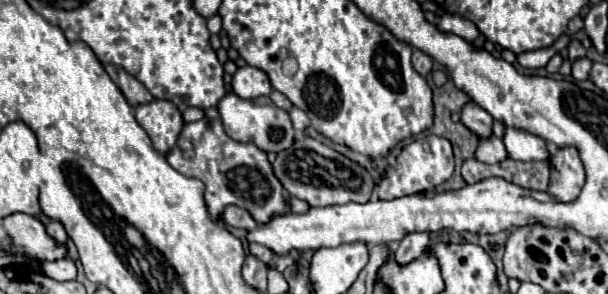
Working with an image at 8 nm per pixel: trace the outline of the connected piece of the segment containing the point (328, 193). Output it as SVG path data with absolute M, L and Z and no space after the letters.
M297 136L287 150L281 150L273 162L275 176L281 180L285 190L309 202L309 206L329 206L347 202L369 202L373 192L373 178L357 162L351 162L333 148L313 140L311 136Z

